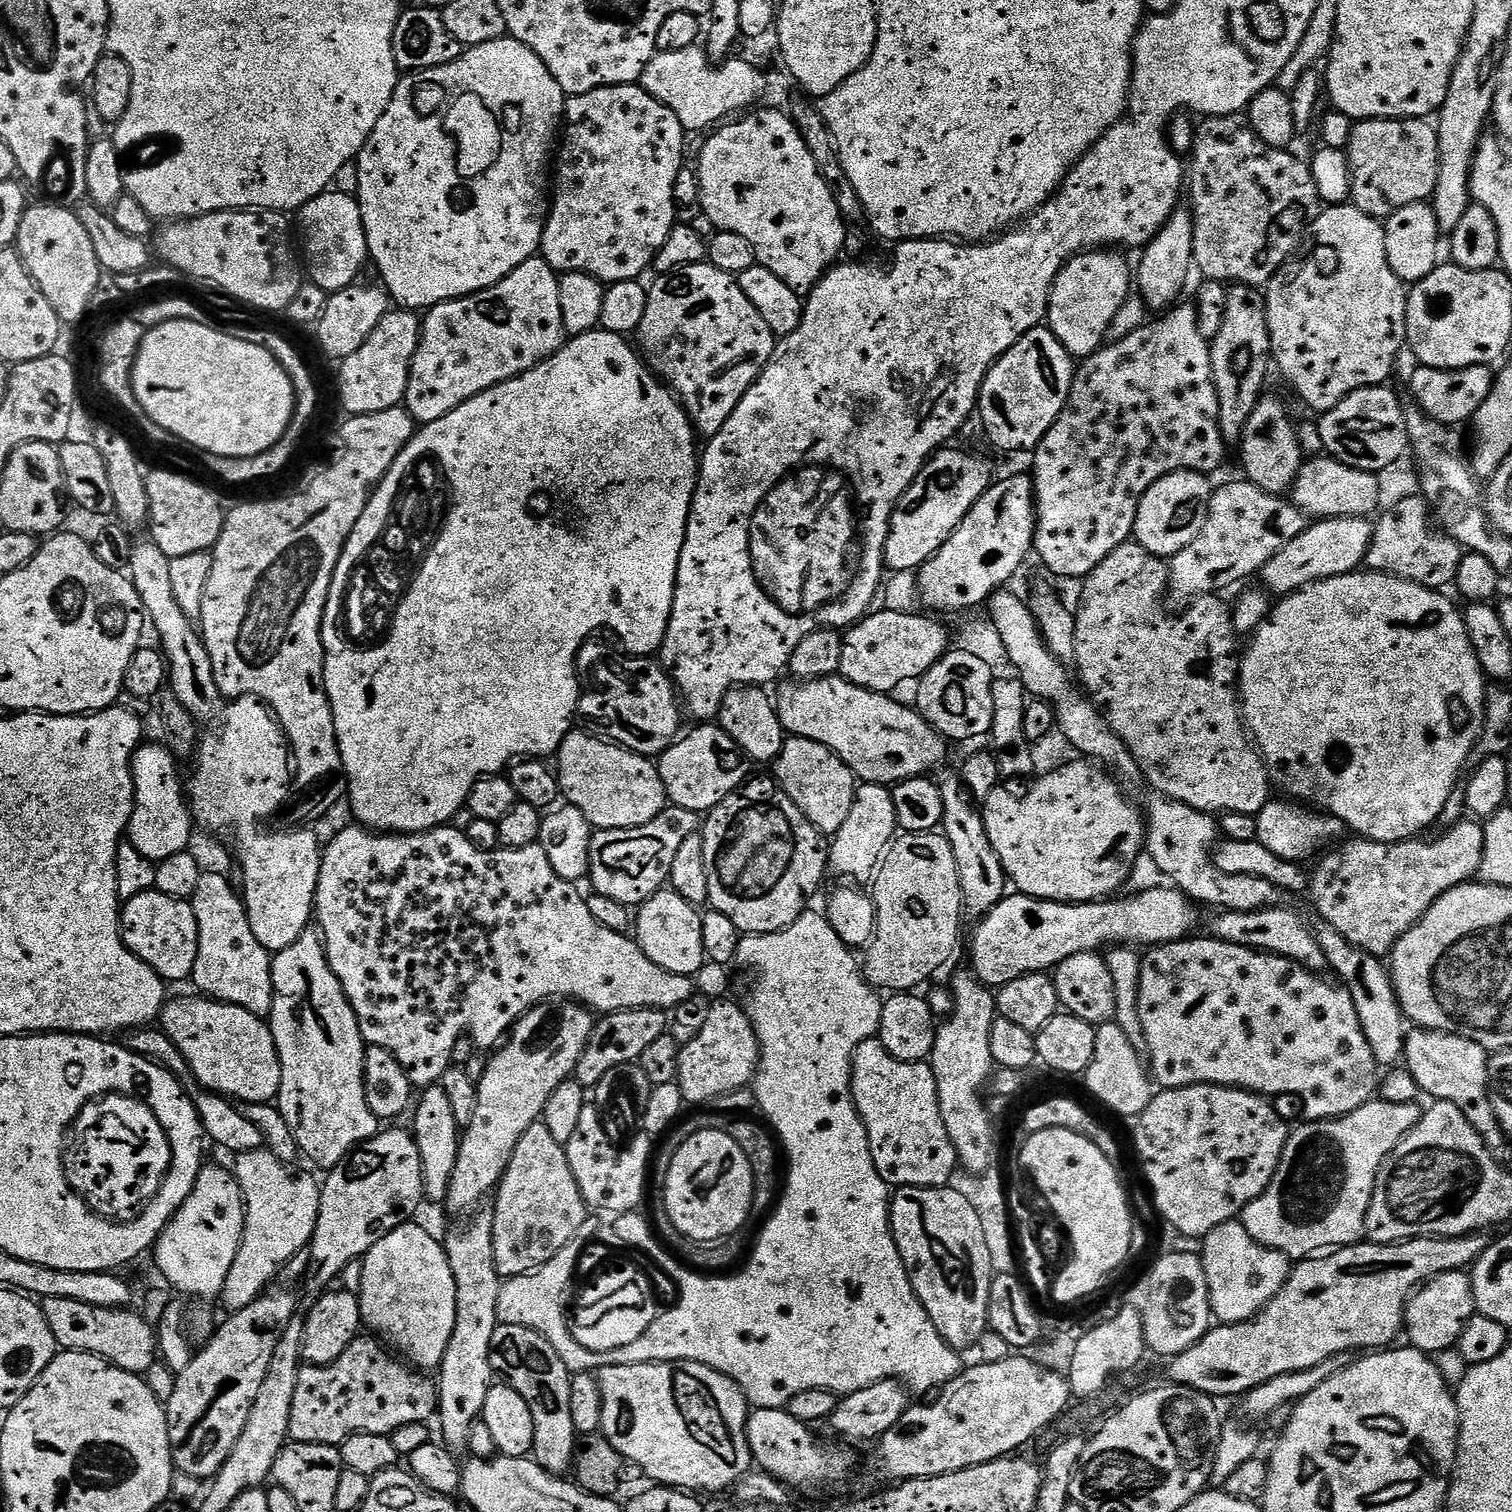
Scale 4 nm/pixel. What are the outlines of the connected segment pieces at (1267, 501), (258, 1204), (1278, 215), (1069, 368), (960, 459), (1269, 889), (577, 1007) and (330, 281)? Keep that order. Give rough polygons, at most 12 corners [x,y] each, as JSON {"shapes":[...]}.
{"shapes":[[[1217,487],[1171,595],[1211,596],[1259,573],[1306,527],[1291,499]],[[239,1153],[244,1233],[218,1297],[246,1310],[311,1245],[318,1180]],[[1243,115],[1195,129],[1195,271],[1263,289],[1322,211]],[[1032,328],[992,363],[978,417],[1004,452],[1064,409],[1073,356]],[[945,447],[892,510],[884,563],[916,572],[994,476]],[[1152,794],[1146,856],[1188,899],[1229,912],[1281,903],[1266,878],[1222,874],[1215,815]],[[593,1013],[514,1025],[478,1083],[446,1201],[471,1214],[575,1073]],[[359,199],[299,209],[307,279],[353,287],[370,260]]]}

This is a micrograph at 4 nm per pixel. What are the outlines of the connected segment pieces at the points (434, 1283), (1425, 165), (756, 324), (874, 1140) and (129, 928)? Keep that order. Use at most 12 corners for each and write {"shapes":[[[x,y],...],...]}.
{"shapes":[[[416,1224],[362,1257],[363,1327],[439,1369],[456,1321],[443,1243]],[[1424,118],[1362,120],[1351,203],[1387,218],[1431,201],[1438,134]],[[657,275],[638,351],[714,437],[778,338],[739,279]],[[876,1038],[852,1055],[852,1100],[893,1189],[958,1172],[931,1063]],[[155,890],[123,901],[120,933],[164,981],[198,958],[189,901]]]}

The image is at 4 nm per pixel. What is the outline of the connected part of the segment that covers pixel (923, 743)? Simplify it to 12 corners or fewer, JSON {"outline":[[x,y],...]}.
{"outline":[[839,674],[781,683],[785,733],[895,786],[949,745],[915,707]]}

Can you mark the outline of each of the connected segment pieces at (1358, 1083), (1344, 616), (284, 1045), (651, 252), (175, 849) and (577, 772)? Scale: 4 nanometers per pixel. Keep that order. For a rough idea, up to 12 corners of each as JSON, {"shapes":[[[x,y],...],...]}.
{"shapes":[[[1215,938],[1157,944],[1138,1014],[1161,1089],[1377,1095],[1347,988]],[[1371,570],[1243,649],[1268,778],[1357,837],[1439,821],[1484,730],[1461,609]],[[319,931],[272,956],[278,1107],[323,1170],[376,1135]],[[639,83],[566,100],[540,239],[557,274],[640,280],[682,122]],[[163,743],[134,757],[126,833],[148,860],[189,847],[192,809]],[[591,731],[560,743],[563,799],[596,830],[670,804],[659,767]]]}

